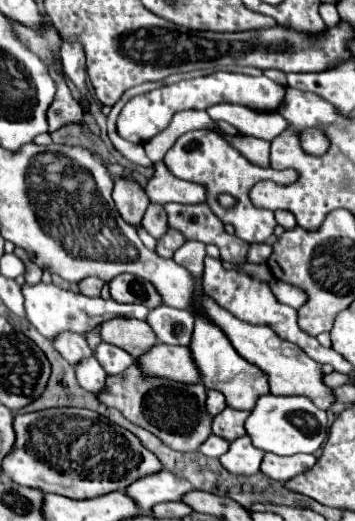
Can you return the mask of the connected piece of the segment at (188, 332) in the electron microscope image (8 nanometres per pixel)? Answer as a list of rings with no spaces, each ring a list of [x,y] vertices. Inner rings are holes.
[[[160,305],[148,313],[146,323],[152,327],[158,343],[188,345],[194,329],[194,315]]]

